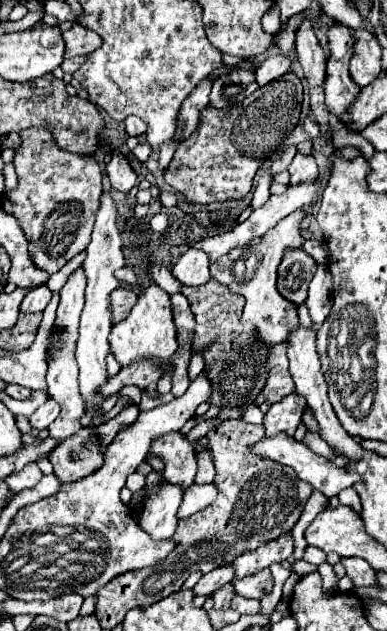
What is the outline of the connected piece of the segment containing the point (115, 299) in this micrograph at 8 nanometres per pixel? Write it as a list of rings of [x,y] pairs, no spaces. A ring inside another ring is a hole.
[[[117,287],[115,291],[111,291],[111,315],[113,315],[111,323],[117,325],[119,321],[123,321],[133,309],[137,299],[139,295],[131,287]]]

